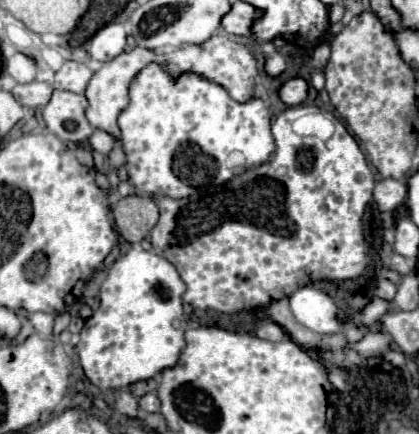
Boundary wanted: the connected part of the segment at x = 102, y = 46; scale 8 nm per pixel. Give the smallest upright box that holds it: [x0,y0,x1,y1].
[89,23,125,61]

